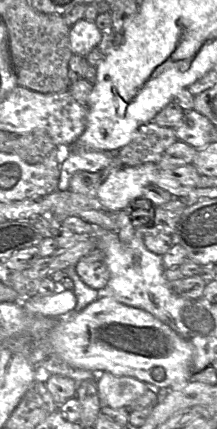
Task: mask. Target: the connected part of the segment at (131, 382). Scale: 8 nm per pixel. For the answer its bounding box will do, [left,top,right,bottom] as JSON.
[96,372,148,408]

